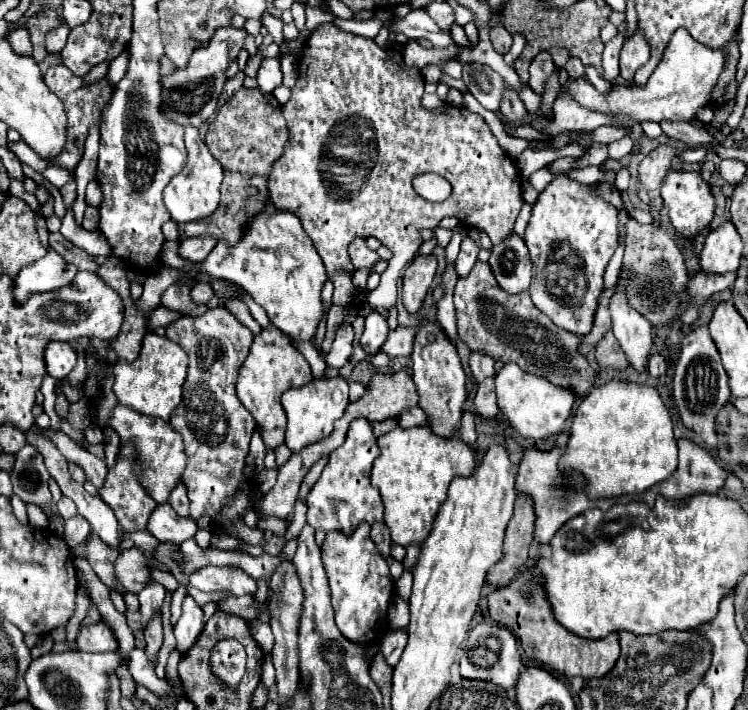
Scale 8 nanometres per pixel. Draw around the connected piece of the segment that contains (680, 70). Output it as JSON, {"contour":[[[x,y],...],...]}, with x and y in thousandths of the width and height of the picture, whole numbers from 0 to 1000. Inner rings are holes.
{"contour":[[[910,38],[900,46],[884,89],[878,92],[878,97],[873,100],[873,106],[868,108],[868,114],[860,123],[854,123],[849,117],[844,117],[844,120],[828,117],[828,120],[817,120],[809,131],[803,131],[785,108],[771,108],[771,111],[758,108],[755,117],[750,117],[745,137],[750,131],[758,131],[782,154],[801,156],[809,162],[830,159],[830,162],[841,165],[844,170],[854,170],[854,173],[886,170],[886,168],[921,170],[924,165],[929,165],[929,156],[934,151],[948,145],[948,131],[951,131],[953,120],[959,117],[967,89],[969,89],[969,83],[961,69],[948,69],[948,66],[937,63],[934,58],[929,58],[921,49],[921,44],[916,44]]]}

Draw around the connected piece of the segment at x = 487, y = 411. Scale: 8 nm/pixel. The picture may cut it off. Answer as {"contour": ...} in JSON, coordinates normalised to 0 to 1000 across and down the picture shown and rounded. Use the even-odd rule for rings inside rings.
{"contour":[[[648,534],[646,539],[640,539],[638,556],[635,556],[635,576],[638,576],[638,587],[643,593],[656,593],[664,587],[667,573],[664,573],[659,534]]]}

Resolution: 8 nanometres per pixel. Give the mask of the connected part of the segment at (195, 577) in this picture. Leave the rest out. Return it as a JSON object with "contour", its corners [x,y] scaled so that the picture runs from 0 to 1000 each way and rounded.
{"contour":[[[271,799],[255,810],[255,824],[266,832],[309,832],[311,838],[341,838],[344,818],[314,799]]]}

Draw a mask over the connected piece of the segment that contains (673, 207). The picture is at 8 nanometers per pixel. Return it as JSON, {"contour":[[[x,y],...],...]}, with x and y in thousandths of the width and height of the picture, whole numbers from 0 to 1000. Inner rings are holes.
{"contour":[[[894,241],[886,263],[884,263],[884,277],[889,292],[894,294],[894,308],[897,317],[913,328],[916,334],[932,331],[940,320],[948,320],[953,297],[956,297],[956,280],[951,269],[945,266],[945,255],[937,249],[934,241]]]}

